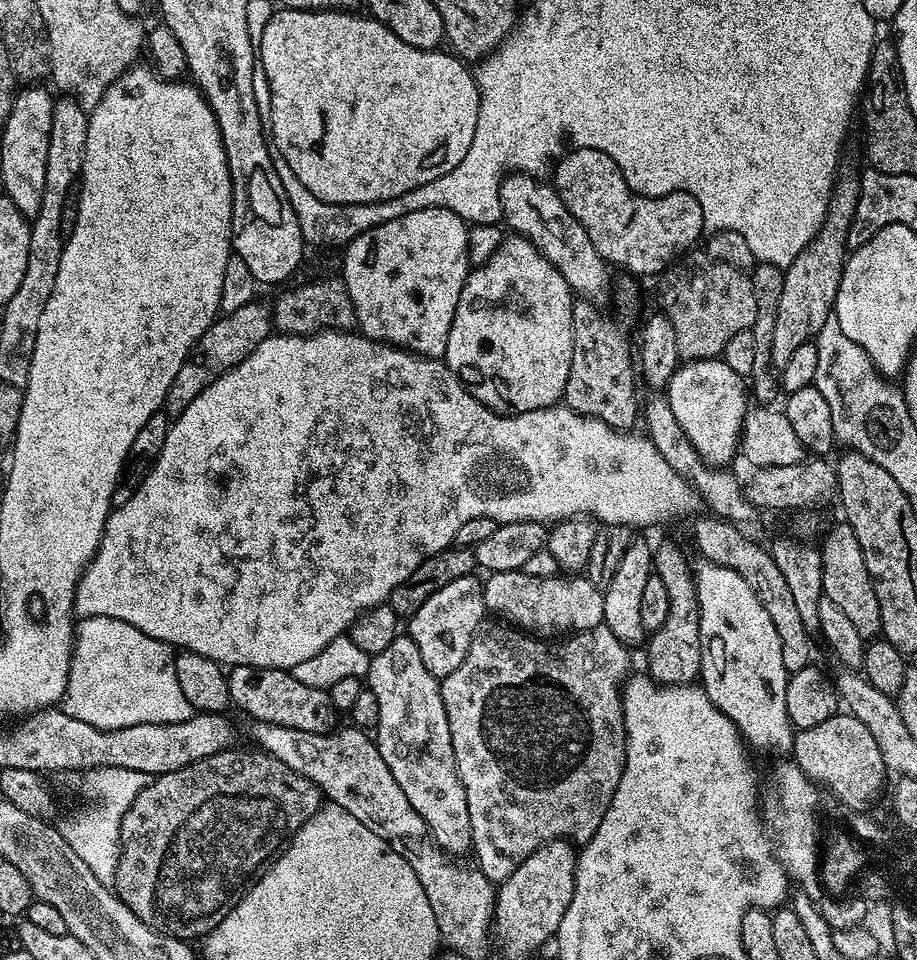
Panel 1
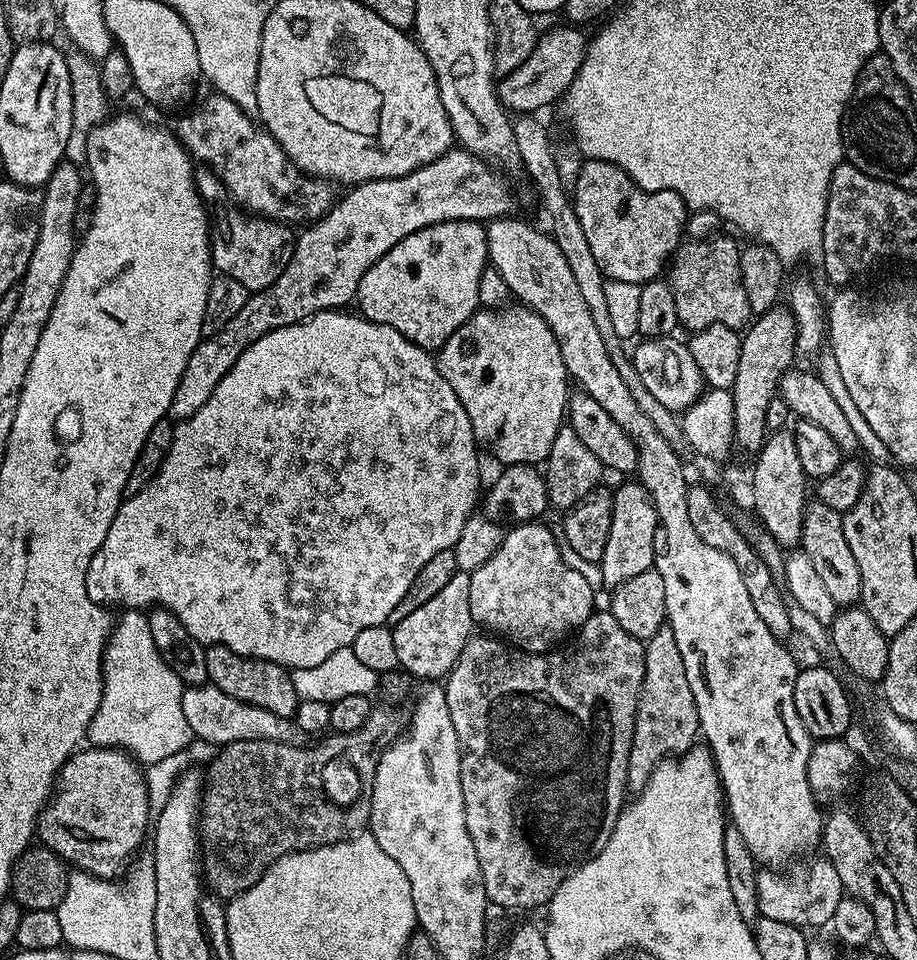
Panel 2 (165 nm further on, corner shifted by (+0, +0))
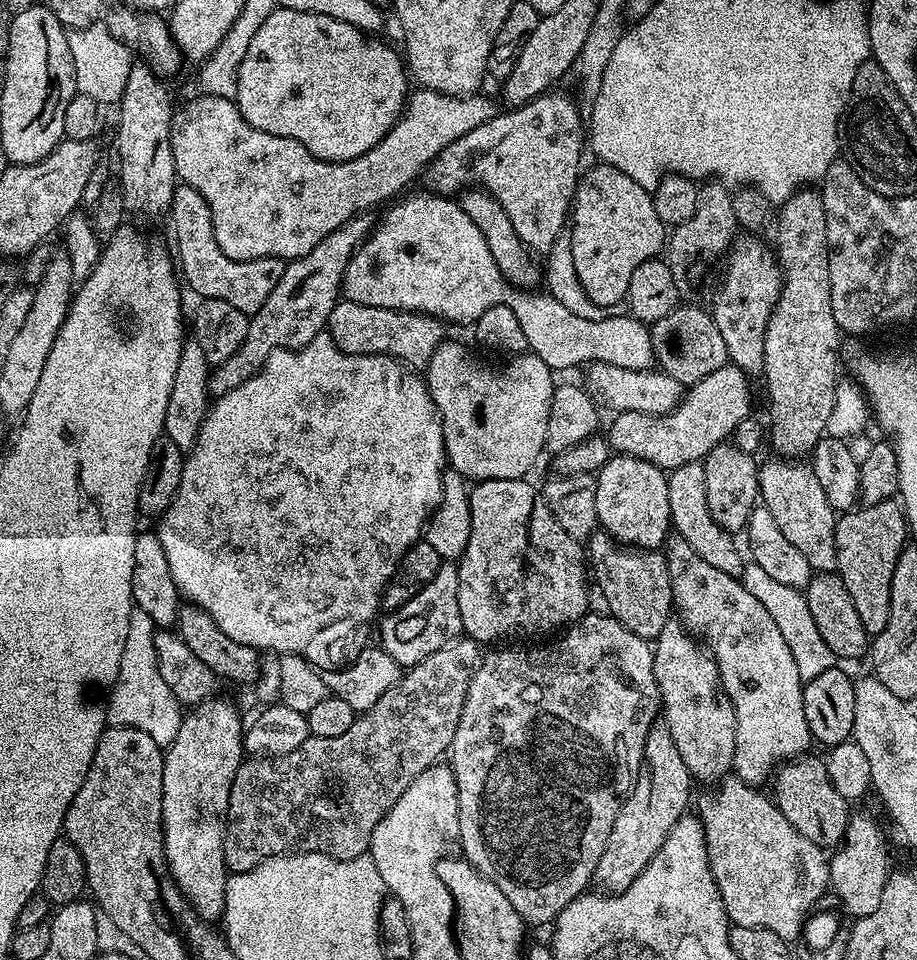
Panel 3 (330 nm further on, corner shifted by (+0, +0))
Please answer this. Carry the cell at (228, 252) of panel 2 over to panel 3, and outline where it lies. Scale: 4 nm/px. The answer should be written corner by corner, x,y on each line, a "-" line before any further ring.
177,183
173,190
171,216
172,232
176,235
175,255
178,257
183,283
187,287
189,284
197,292
197,297
205,300
222,298
222,302
230,302
232,306
238,306
238,310
249,314
259,310
262,302
270,298
270,290
278,286
278,278
282,278
286,267
285,261
273,256
263,256
257,260
235,260
222,254
214,238
210,210
202,194
198,194
198,190
188,184

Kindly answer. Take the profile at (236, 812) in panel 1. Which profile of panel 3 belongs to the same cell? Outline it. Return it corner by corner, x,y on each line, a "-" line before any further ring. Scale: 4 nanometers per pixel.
471,638
451,640
449,644
442,646
442,650
434,650
434,654
430,654
430,658
422,658
422,662
411,665
401,675
400,681
390,690
386,690
382,694
382,698
378,698
378,702
374,702
374,706
370,710
357,715
354,726
350,726
350,730
346,730
346,734
338,734
338,738
309,736
306,742
302,742
302,746
290,750
290,754
285,756
245,759
241,763
240,769
234,774
230,802
228,803
228,829
224,831
224,865
228,867
229,873
245,872
258,866
264,860
269,860
272,856
290,856
301,852
317,852
323,856
332,856
336,860
353,860
365,855
368,852
368,844
372,840
374,826
384,817
384,813
394,806
394,802
398,802
398,798
406,790
406,786
410,786
410,782
414,782
414,778
418,778
418,774
422,774
422,770
437,763
443,757
440,755
443,752
445,755
451,749
454,730
458,728
458,718
462,714
462,706
466,702
466,690
470,686
470,678
481,659
482,648
477,641

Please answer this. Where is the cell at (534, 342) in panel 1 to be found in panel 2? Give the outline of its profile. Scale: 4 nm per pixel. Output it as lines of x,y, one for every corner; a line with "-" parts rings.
519,302
491,310
477,310
468,321
438,350
436,367
442,378
450,382
450,390
458,394
466,418
474,430
474,438
501,465
534,464
547,461
550,446
558,430
565,427
570,391
570,377
562,362
562,350
554,338
554,330
546,326
544,319
532,308
525,308

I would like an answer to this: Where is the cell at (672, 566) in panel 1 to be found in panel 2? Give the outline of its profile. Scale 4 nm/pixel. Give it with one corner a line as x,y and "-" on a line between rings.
667,626
662,627
644,646
644,677
628,759
628,788
636,794
641,792
652,771
663,760
675,758
693,748
697,743
699,730
694,693
690,691
678,642
674,642
674,630

